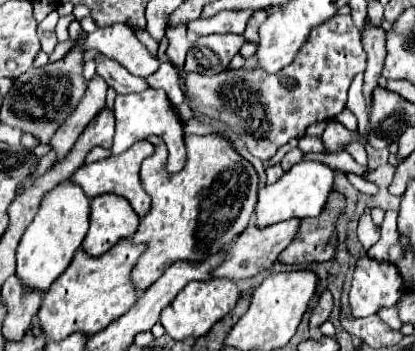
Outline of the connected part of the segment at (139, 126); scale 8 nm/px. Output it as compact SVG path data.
M144 90L140 94L128 94L128 96L116 96L114 104L116 112L116 136L112 142L110 152L120 154L128 150L136 140L142 140L142 136L152 136L158 134L164 138L166 148L168 148L168 172L182 170L186 162L186 148L184 148L184 132L182 132L182 122L178 120L178 114L174 112L174 106L170 106L166 92L164 90Z

